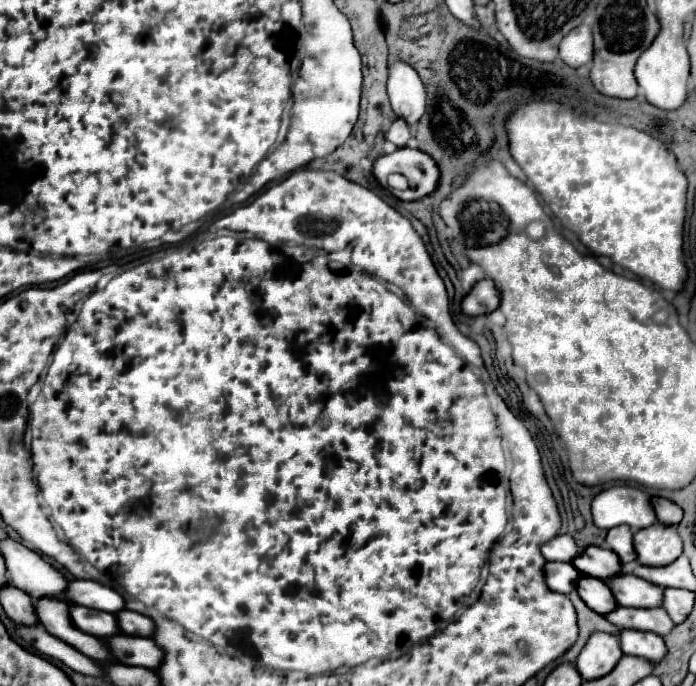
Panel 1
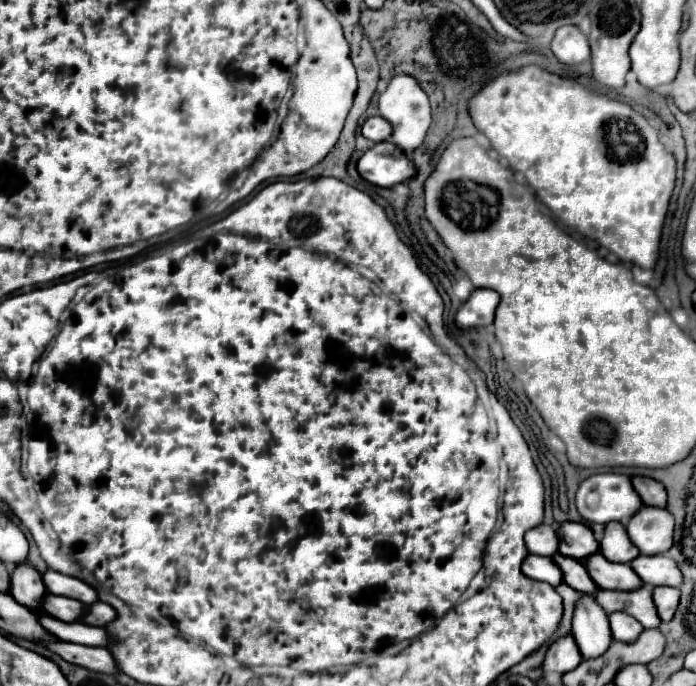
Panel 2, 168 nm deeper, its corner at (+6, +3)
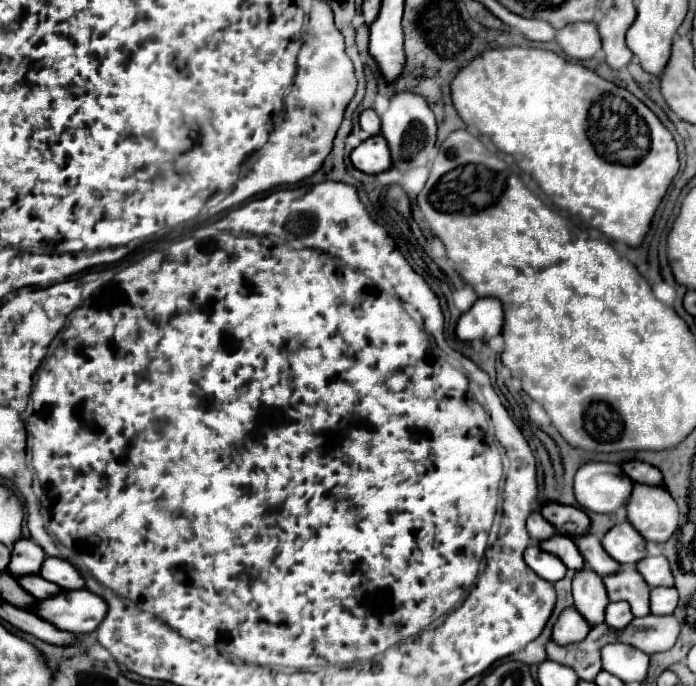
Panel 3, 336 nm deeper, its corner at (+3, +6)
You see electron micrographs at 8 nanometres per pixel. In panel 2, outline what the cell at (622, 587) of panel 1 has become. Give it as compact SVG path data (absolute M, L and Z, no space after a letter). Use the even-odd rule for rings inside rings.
M594 553L586 557L584 565L592 581L600 589L636 589L638 585L642 585L642 581L638 581L638 575L634 573L634 569L630 569L628 563L618 565L618 563L606 561L602 553Z

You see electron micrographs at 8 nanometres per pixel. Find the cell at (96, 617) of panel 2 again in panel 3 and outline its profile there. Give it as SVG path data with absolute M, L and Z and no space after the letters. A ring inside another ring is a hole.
M61 590L61 594L41 600L35 614L61 630L87 634L107 616L107 602L89 590Z

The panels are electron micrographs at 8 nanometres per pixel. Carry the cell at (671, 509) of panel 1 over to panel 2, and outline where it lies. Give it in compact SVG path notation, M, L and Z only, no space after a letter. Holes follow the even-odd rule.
M632 477L632 485L638 491L638 495L642 497L642 503L646 505L666 505L666 491L664 487L650 479L650 477Z

